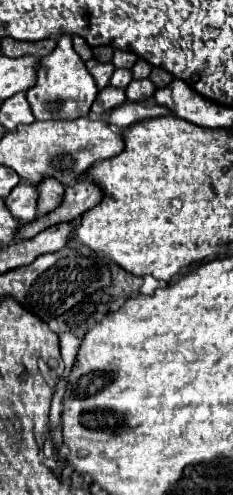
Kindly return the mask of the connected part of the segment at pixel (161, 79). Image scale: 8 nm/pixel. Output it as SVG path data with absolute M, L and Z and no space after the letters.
M154 68L152 74L150 74L150 80L152 80L158 88L164 88L164 86L168 86L168 82L174 80L174 76L168 74L168 72L162 70L162 68Z

